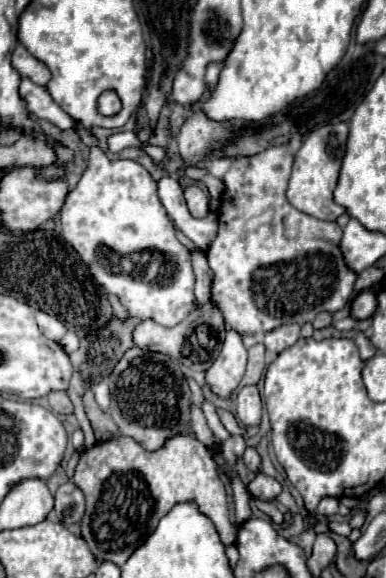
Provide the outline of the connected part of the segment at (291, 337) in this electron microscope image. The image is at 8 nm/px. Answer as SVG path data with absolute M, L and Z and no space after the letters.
M289 323L289 325L281 325L269 333L265 333L263 343L269 351L273 353L281 353L283 349L291 347L297 339L299 339L299 325L297 323Z

